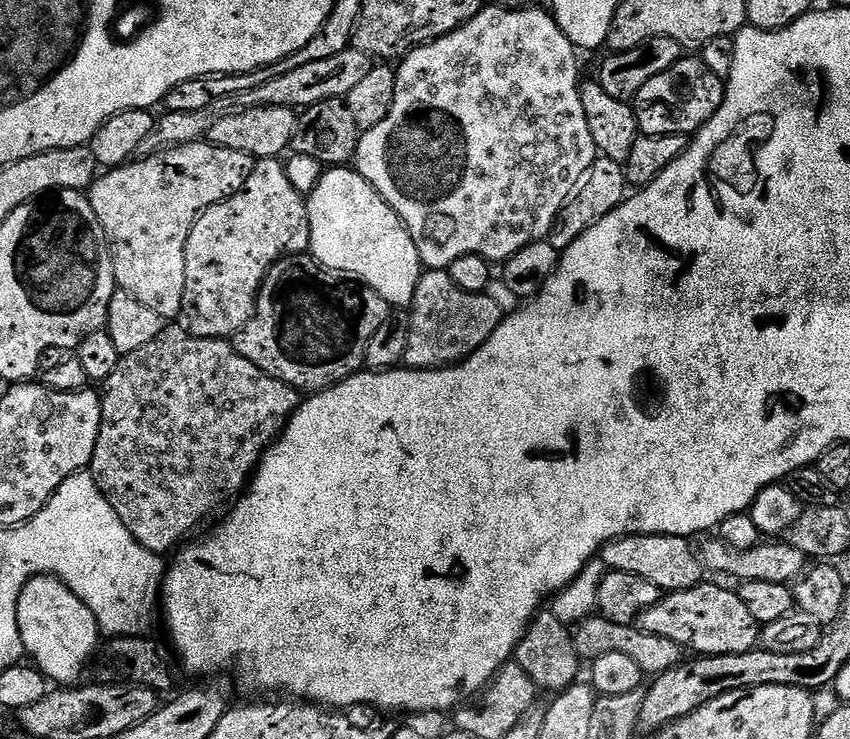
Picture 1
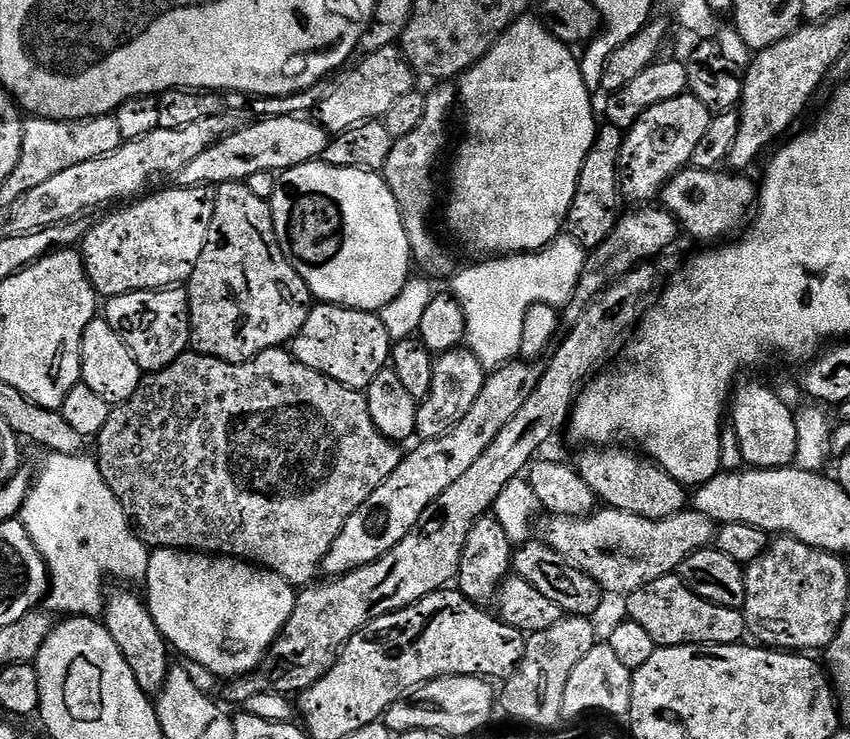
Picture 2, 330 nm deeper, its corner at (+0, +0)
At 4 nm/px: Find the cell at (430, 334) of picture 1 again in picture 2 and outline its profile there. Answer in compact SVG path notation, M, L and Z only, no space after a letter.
M461 346L453 352L441 352L434 360L434 380L430 382L430 394L419 401L416 410L415 435L420 440L436 440L443 436L474 406L486 379L486 369L473 352Z

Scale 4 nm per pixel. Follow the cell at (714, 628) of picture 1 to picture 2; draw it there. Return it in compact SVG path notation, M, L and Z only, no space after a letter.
M679 575L663 576L638 590L627 593L627 619L638 622L650 638L661 648L673 648L683 644L727 644L728 616L726 606L703 600L682 581Z

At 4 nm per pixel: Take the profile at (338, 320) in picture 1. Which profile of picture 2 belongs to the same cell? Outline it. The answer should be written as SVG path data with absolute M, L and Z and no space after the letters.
M317 303L309 311L302 330L298 330L298 334L290 341L290 351L302 366L357 390L366 390L370 382L374 382L374 378L378 378L378 374L390 364L390 339L381 317L374 312L344 308L341 304Z

